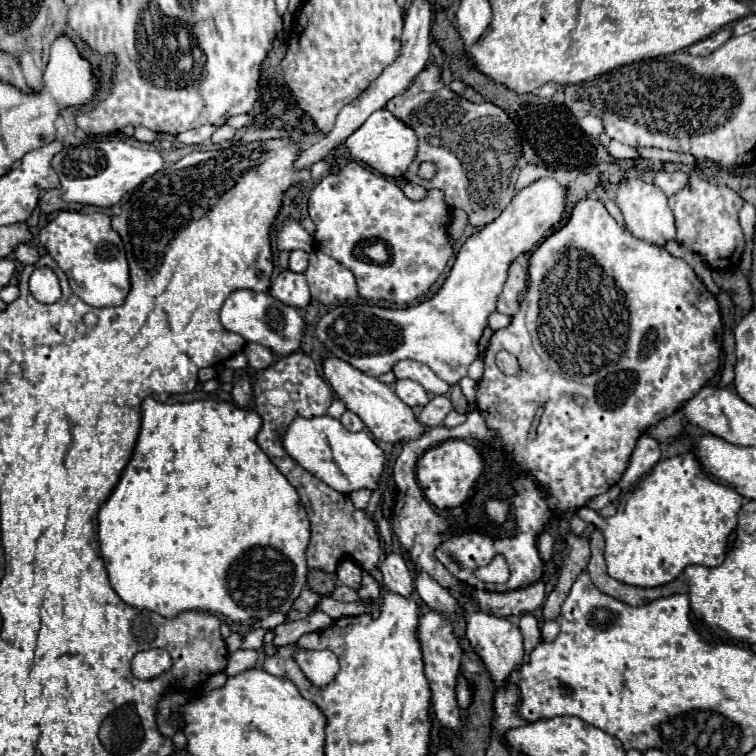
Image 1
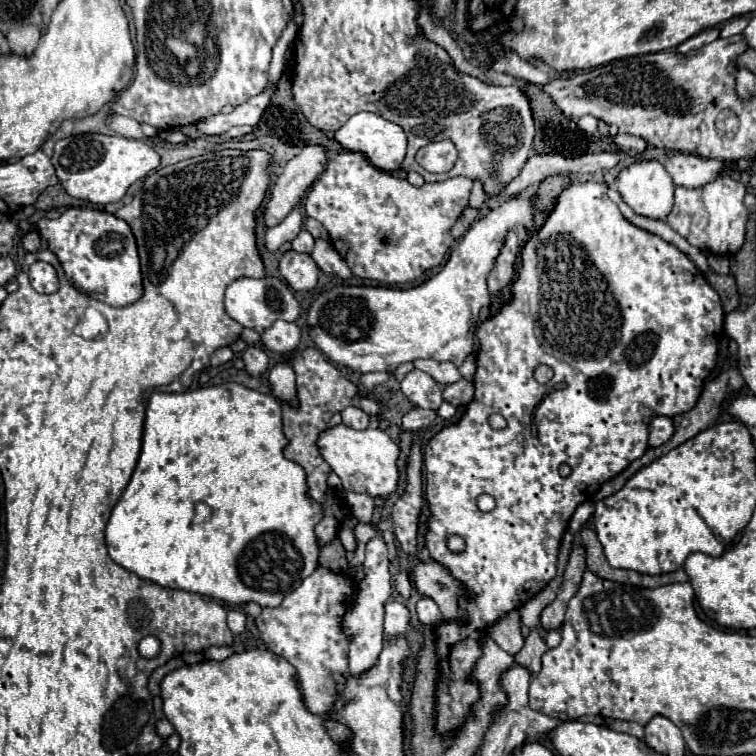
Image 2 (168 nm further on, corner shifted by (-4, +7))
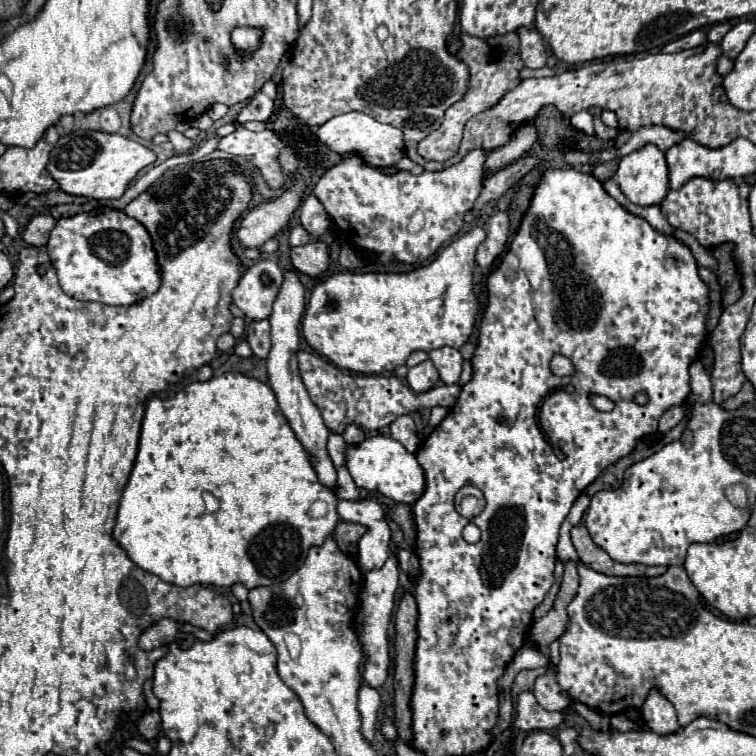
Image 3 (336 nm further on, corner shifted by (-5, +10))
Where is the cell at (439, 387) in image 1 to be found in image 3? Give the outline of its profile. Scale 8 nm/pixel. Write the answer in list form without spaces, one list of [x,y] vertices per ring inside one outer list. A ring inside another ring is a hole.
[[[450,346],[430,352],[430,360],[438,368],[438,374],[444,384],[458,384],[462,372],[462,354]]]

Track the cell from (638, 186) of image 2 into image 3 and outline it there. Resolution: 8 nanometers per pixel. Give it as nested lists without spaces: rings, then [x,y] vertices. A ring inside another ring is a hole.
[[[646,144],[618,160],[618,186],[638,206],[660,204],[668,194],[668,164],[664,152]]]

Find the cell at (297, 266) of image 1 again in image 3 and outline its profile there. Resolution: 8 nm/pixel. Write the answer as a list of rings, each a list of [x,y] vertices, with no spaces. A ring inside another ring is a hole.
[[[294,226],[290,230],[290,244],[292,246],[302,246],[302,244],[308,244],[308,242],[310,242],[310,234],[302,226]]]

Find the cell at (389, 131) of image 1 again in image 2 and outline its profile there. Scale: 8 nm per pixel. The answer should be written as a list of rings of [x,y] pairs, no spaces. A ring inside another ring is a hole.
[[[357,113],[353,115],[337,133],[335,133],[335,139],[349,151],[359,151],[359,153],[365,153],[369,157],[369,161],[383,169],[383,171],[397,171],[405,159],[405,151],[407,151],[407,135],[405,131],[393,123],[393,121],[387,121],[383,119],[381,115],[377,113]]]

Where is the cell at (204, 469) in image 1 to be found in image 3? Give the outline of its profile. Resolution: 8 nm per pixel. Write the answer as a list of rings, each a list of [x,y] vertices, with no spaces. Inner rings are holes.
[[[234,372],[208,382],[192,382],[174,398],[152,398],[148,402],[138,456],[114,526],[114,540],[128,552],[134,564],[168,584],[210,584],[222,588],[230,588],[236,582],[242,582],[246,588],[272,586],[284,582],[302,566],[308,548],[320,546],[338,522],[336,496],[330,488],[318,484],[308,454],[304,456],[302,444],[278,412],[276,394],[268,384]],[[206,490],[220,502],[220,510],[214,514],[204,514],[202,492]]]

